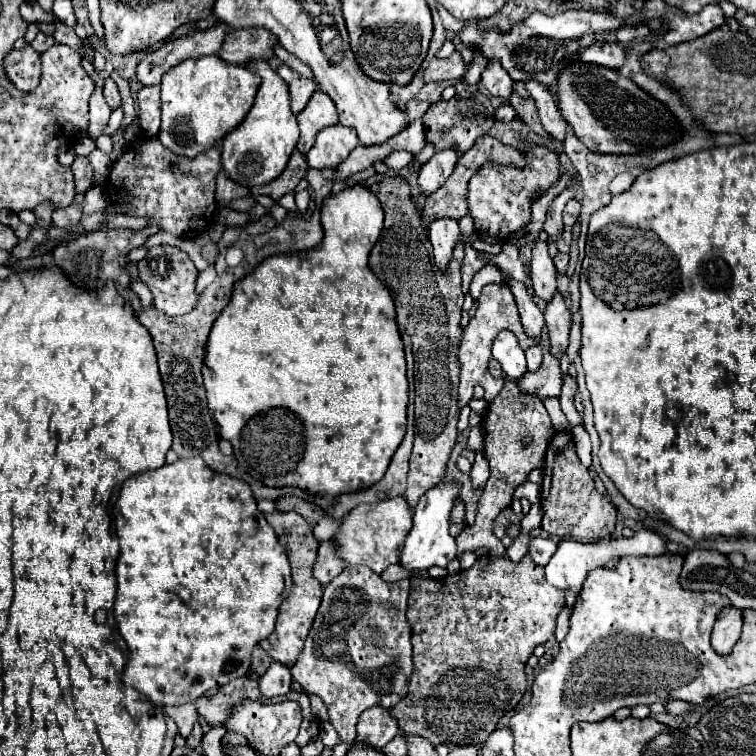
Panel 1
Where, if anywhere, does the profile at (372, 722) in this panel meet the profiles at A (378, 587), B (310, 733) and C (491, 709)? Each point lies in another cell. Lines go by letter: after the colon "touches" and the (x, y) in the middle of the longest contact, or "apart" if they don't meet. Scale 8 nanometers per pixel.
A: touches (362, 712)
B: apart
C: touches (395, 719)

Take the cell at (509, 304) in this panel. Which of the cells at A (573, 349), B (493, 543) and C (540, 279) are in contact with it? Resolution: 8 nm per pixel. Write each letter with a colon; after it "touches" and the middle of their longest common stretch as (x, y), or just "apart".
A: apart
B: touches (498, 392)
C: apart

